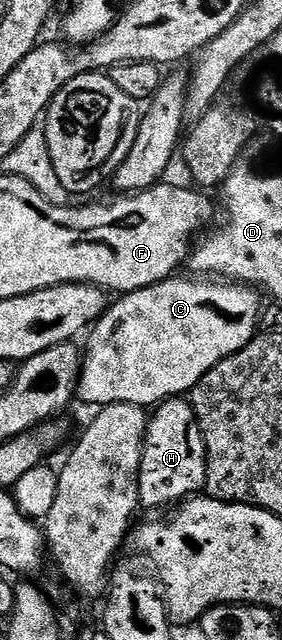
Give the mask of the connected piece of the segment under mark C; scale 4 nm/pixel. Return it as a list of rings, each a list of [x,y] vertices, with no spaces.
[[[169,278],[158,282],[149,288],[143,288],[137,292],[125,292],[119,297],[120,300],[111,305],[108,311],[92,325],[87,333],[88,345],[82,348],[82,363],[80,366],[80,378],[76,382],[76,396],[84,399],[88,404],[96,404],[95,406],[103,406],[106,404],[136,404],[145,410],[151,409],[153,406],[161,404],[163,400],[171,400],[173,398],[183,397],[185,394],[191,393],[196,387],[196,383],[206,375],[214,366],[218,366],[220,360],[230,358],[238,350],[242,350],[252,341],[252,337],[257,335],[258,321],[262,316],[261,297],[258,295],[257,289],[251,286],[245,286],[239,282],[209,282],[204,278],[188,278],[192,280],[180,280],[181,278]]]

